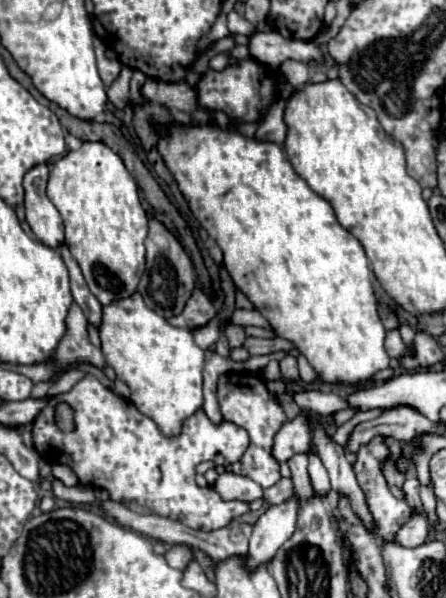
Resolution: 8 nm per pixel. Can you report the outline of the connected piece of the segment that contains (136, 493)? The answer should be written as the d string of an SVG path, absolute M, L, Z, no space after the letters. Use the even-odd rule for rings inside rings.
M84 377L70 389L70 393L56 395L50 401L50 405L44 411L40 411L40 415L34 421L32 439L34 439L34 449L38 451L42 459L46 459L48 463L70 465L84 487L104 489L108 491L112 501L118 501L136 513L156 513L162 517L176 519L192 529L216 531L216 529L226 527L232 519L248 511L248 503L222 501L220 495L212 487L202 489L194 483L198 463L212 461L212 459L238 459L248 447L248 433L242 427L228 423L228 421L222 421L220 425L212 425L202 409L194 413L190 419L186 419L180 437L168 439L156 429L156 423L152 419L148 419L136 409L132 401L106 389L96 377ZM60 403L68 403L74 409L76 429L72 433L62 431L56 423L56 405Z

